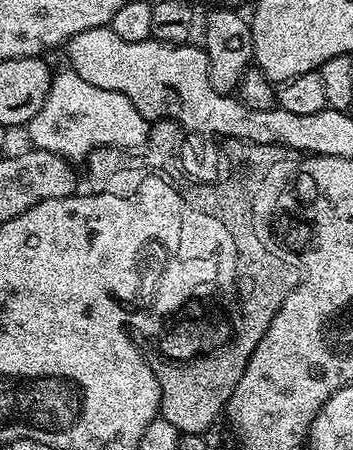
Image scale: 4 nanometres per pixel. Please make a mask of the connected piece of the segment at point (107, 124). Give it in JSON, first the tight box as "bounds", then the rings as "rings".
{"bounds":[26,71,150,162],"rings":[[[57,71],[53,75],[50,94],[46,98],[42,110],[38,110],[38,114],[26,125],[26,132],[32,139],[31,147],[33,149],[41,148],[50,154],[58,154],[63,160],[77,162],[76,160],[83,161],[87,158],[95,148],[113,147],[123,150],[123,148],[136,148],[139,144],[140,147],[147,145],[150,121],[142,114],[138,114],[138,110],[134,106],[134,102],[130,102],[130,98],[126,98],[114,90],[102,90],[98,86],[90,86],[90,82],[78,78],[78,74],[74,71],[63,71]]]}

